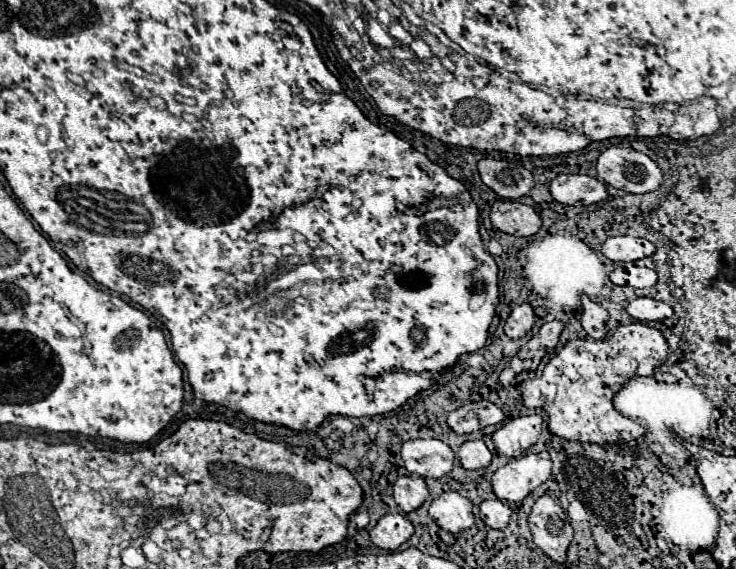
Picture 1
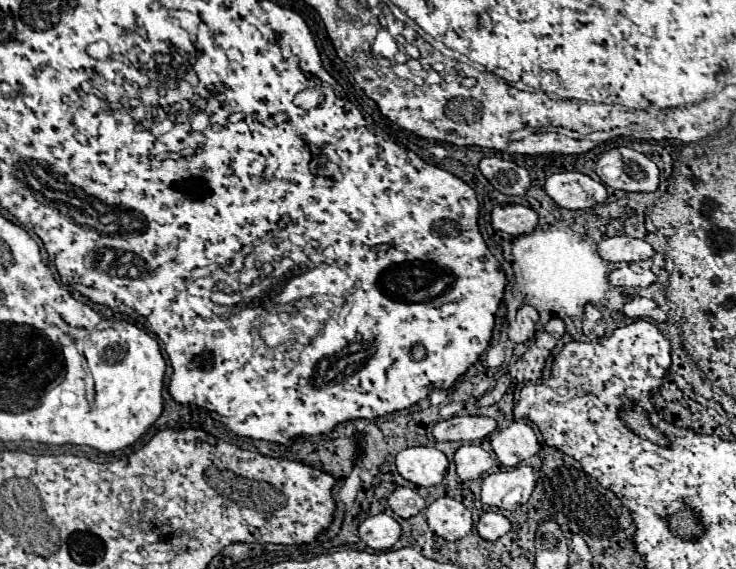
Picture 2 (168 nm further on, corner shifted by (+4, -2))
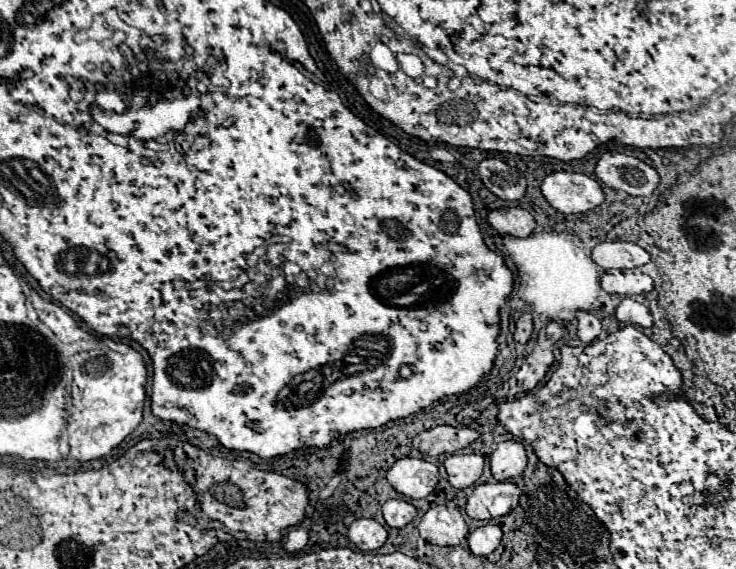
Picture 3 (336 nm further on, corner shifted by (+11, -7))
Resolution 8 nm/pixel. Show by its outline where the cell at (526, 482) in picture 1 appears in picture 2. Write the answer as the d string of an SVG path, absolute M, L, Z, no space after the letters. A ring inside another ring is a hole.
M527 464L505 468L497 474L489 474L483 480L481 502L501 510L515 510L531 498L535 484L537 484L535 468Z

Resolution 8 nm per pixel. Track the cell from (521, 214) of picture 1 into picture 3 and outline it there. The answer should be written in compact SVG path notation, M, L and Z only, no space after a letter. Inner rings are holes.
M520 207L494 209L490 211L488 221L496 231L512 235L512 237L528 237L536 227L534 217L526 209L520 209Z

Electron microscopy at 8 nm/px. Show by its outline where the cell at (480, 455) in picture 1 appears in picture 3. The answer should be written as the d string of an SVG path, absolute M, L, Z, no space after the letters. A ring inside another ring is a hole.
M454 453L444 461L448 481L454 489L466 489L474 485L484 469L484 457L482 455L466 455L466 453Z

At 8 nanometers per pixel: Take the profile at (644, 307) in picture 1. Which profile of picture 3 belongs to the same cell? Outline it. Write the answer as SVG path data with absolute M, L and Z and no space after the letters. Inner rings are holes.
M626 297L618 309L616 309L616 319L628 325L640 325L640 327L652 327L652 315L650 309L644 303L638 303L630 297Z

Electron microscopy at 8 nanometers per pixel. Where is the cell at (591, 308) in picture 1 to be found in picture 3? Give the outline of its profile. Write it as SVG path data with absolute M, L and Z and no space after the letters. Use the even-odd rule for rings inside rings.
M576 311L578 317L578 337L584 343L592 343L600 335L600 319L586 311Z

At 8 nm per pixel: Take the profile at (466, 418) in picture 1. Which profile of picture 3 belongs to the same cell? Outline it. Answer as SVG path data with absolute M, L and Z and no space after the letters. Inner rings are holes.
M442 425L416 435L412 439L412 445L424 455L440 455L440 453L456 453L468 447L476 439L478 439L478 431L470 427Z

